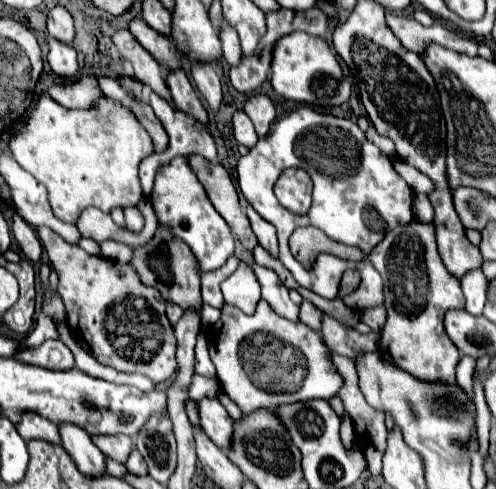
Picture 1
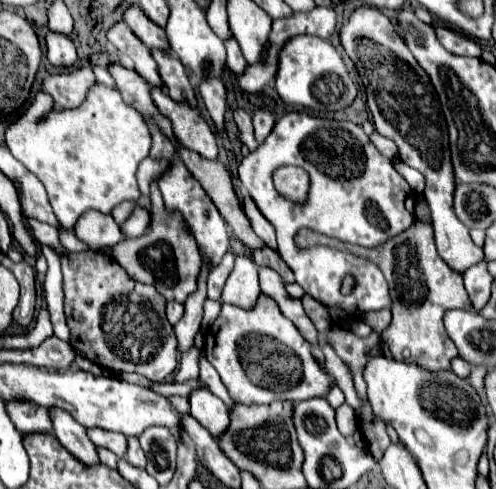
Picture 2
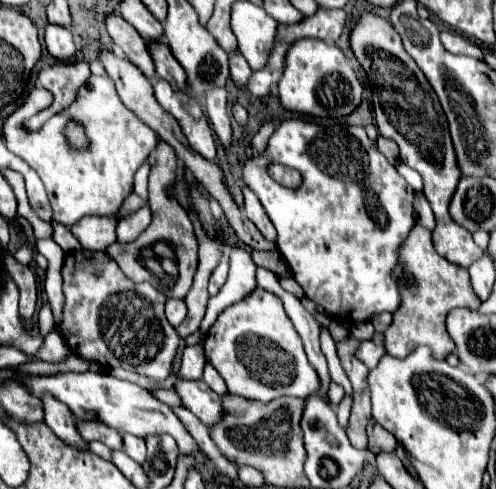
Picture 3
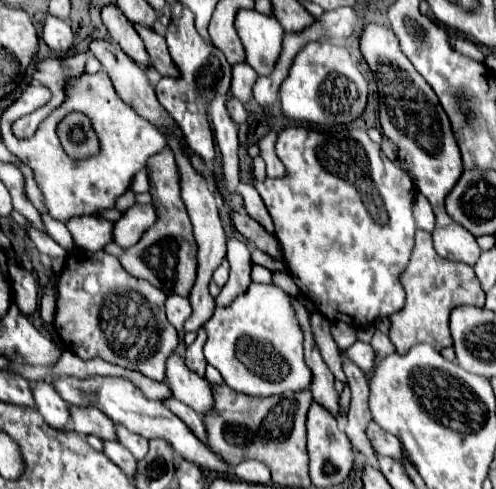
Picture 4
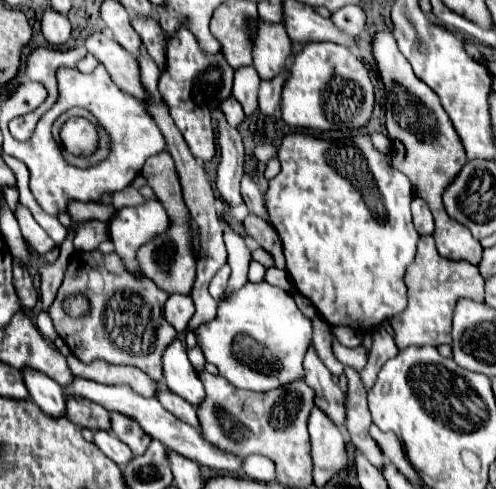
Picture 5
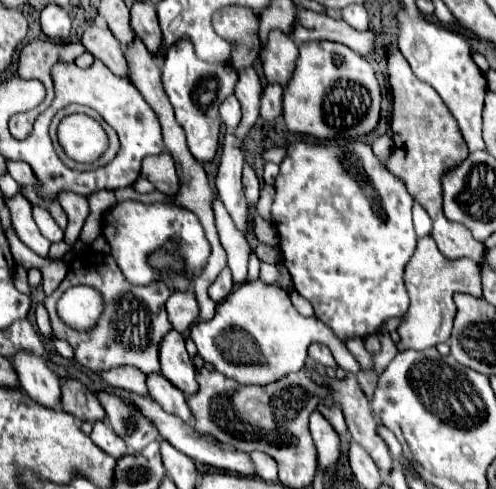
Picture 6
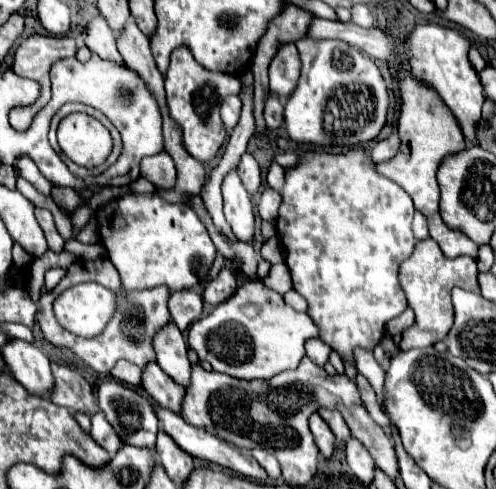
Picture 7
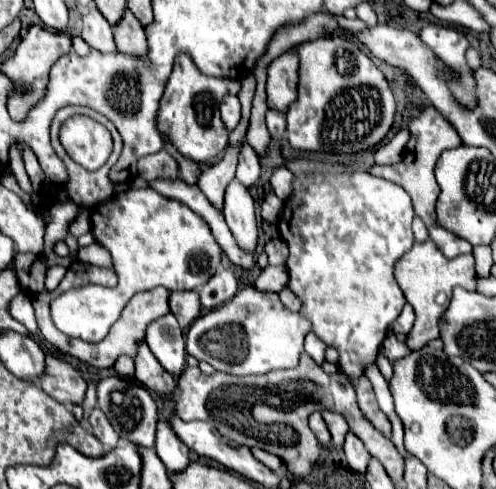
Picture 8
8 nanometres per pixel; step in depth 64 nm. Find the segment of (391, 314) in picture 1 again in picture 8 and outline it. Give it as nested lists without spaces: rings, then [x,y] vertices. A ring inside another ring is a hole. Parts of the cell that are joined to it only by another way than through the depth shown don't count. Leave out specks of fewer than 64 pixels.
[[[426,240],[422,244],[416,242],[410,248],[410,252],[406,252],[400,260],[396,260],[394,276],[400,284],[406,300],[412,304],[412,308],[416,312],[414,328],[410,330],[408,340],[406,340],[408,348],[412,348],[412,350],[420,350],[428,340],[438,338],[438,334],[440,334],[438,320],[440,320],[442,312],[448,308],[452,290],[456,286],[462,286],[466,290],[476,290],[474,258],[470,254],[462,254],[462,256],[456,256],[454,260],[448,260],[442,256],[442,252],[436,248],[436,244],[432,244],[432,240]]]

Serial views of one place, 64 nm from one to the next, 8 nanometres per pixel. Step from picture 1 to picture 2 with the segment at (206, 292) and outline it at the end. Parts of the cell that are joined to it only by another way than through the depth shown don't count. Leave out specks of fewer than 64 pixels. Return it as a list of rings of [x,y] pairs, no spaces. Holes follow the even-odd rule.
[[[226,252],[222,262],[210,270],[210,276],[208,276],[208,298],[212,298],[212,300],[220,298],[220,292],[224,288],[224,282],[228,278],[230,270],[232,270],[232,264],[234,264],[234,254]]]

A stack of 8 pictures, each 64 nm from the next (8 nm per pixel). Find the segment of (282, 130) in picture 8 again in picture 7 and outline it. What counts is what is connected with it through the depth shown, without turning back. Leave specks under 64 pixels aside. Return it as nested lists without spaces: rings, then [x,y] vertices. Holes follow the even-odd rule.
[[[272,94],[268,96],[266,106],[264,106],[264,118],[266,118],[266,126],[270,130],[278,130],[284,124],[284,104]]]

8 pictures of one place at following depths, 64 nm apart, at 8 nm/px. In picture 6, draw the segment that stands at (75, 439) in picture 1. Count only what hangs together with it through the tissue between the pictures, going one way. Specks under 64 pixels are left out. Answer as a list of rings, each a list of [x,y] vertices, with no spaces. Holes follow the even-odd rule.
[[[18,350],[12,354],[12,366],[18,374],[20,388],[44,406],[56,408],[60,404],[60,380],[48,368],[42,356],[36,356],[28,350]]]

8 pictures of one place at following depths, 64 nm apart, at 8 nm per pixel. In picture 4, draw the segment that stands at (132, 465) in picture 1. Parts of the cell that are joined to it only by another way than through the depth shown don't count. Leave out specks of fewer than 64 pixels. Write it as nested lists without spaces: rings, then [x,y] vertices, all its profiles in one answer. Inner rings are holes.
[[[116,424],[116,436],[118,436],[118,440],[132,452],[132,456],[136,458],[136,460],[140,460],[140,458],[144,458],[146,456],[146,452],[148,452],[148,440],[146,438],[142,438],[140,434],[136,434],[136,432],[130,432],[126,426],[122,426],[122,424]]]

